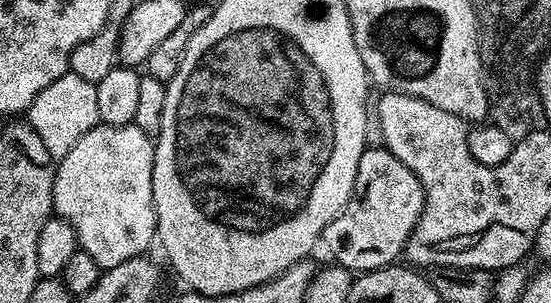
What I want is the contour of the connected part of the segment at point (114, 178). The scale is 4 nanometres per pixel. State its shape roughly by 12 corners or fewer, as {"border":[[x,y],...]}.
{"border":[[99,123],[58,160],[53,211],[103,271],[157,239],[155,144]]}

